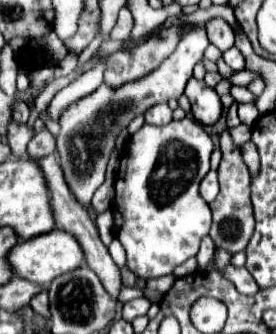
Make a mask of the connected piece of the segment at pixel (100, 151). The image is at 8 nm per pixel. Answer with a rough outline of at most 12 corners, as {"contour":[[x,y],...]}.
{"contour":[[185,33],[159,69],[61,111],[57,157],[87,205],[119,133],[179,99],[209,39]]}

